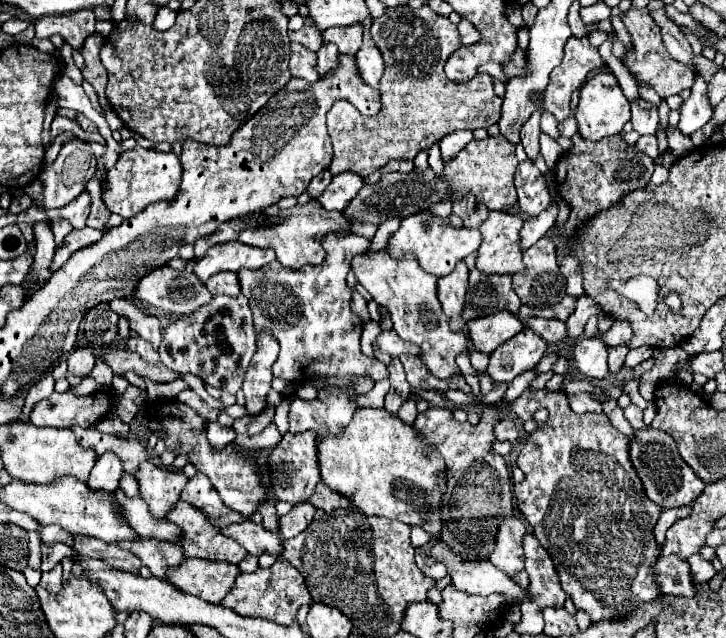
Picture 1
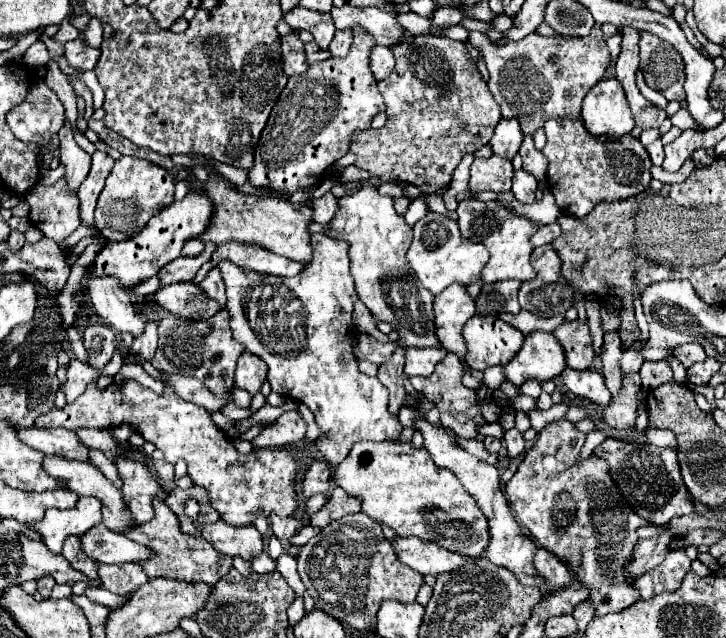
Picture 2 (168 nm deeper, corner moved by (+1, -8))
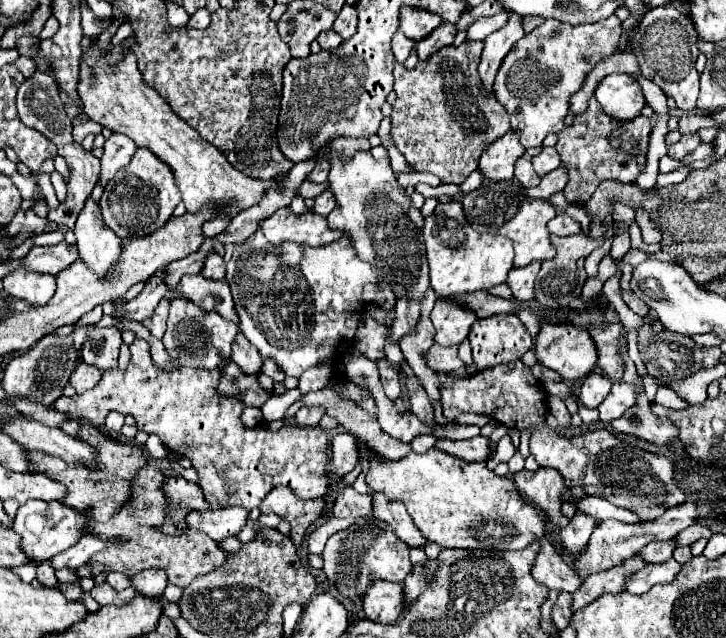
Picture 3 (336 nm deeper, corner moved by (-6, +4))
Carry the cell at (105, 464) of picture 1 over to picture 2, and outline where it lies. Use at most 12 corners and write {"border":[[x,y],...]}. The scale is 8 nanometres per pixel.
{"border":[[80,496],[70,510],[48,508],[24,528],[40,534],[52,554],[68,536],[102,522],[100,502]]}

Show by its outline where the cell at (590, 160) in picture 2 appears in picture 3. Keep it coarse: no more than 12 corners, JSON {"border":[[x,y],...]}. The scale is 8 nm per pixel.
{"border":[[591,96],[555,148],[567,202],[603,180],[635,182],[649,118],[611,120]]}

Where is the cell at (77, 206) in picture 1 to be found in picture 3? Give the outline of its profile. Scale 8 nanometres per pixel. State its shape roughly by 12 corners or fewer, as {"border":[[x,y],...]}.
{"border":[[113,134],[101,156],[99,182],[107,182],[129,164],[135,142]]}

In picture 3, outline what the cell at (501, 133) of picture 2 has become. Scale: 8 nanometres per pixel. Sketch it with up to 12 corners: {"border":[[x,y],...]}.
{"border":[[515,130],[483,150],[479,168],[487,180],[513,178],[525,148]]}

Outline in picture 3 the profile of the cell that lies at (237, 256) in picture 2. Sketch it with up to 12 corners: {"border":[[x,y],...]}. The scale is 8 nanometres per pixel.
{"border":[[279,208],[257,228],[277,248],[285,240],[323,246],[343,236],[323,216]]}

